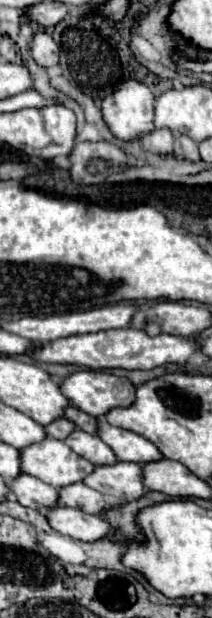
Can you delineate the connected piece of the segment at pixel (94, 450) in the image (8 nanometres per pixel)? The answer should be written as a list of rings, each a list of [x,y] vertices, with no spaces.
[[[76,431],[76,435],[70,435],[64,443],[68,443],[68,447],[72,447],[72,451],[76,451],[80,457],[88,459],[96,467],[118,463],[114,451],[100,437],[90,435],[86,431]]]

